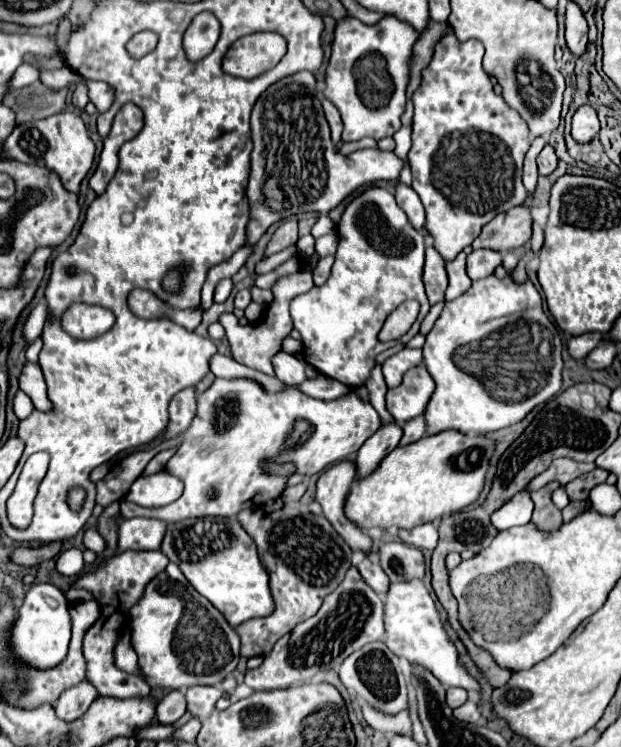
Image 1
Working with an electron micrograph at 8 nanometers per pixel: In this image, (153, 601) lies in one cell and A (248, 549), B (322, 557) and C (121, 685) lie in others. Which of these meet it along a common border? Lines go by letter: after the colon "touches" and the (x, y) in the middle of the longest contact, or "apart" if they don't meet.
A: touches (202, 595)
B: touches (239, 641)
C: touches (143, 593)

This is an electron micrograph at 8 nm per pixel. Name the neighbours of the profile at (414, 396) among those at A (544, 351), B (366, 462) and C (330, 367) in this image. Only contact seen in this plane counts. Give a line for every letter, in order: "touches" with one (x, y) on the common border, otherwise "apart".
A: touches (433, 389)
B: touches (396, 421)
C: apart

